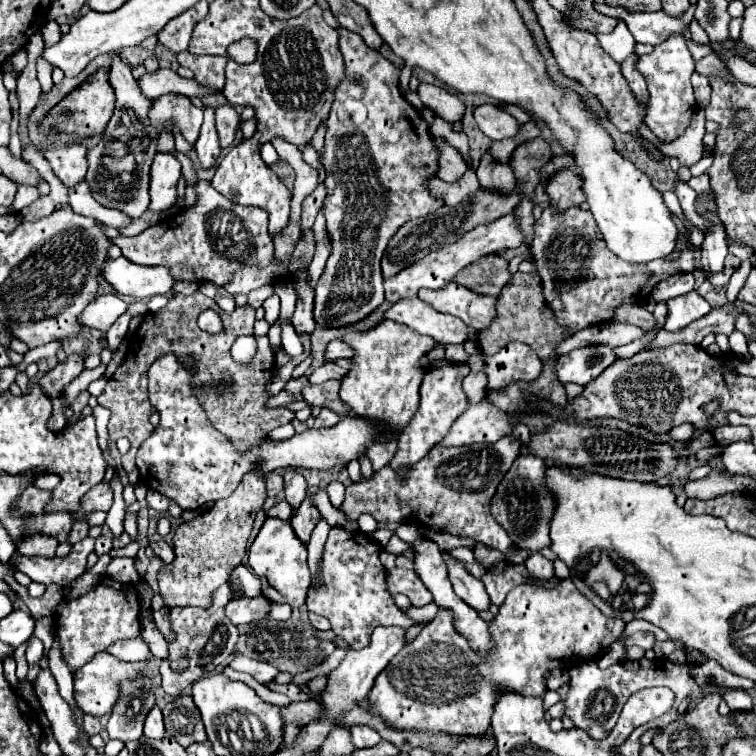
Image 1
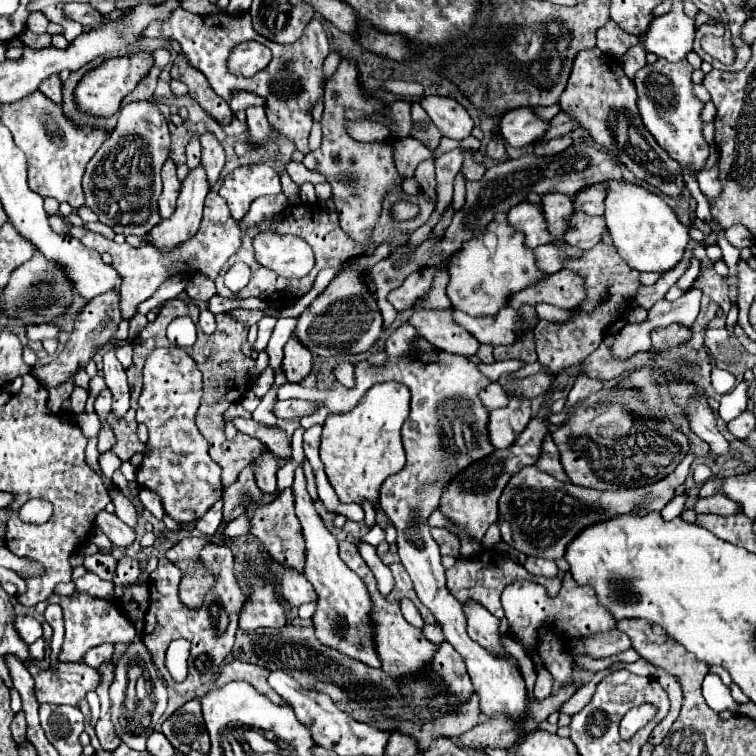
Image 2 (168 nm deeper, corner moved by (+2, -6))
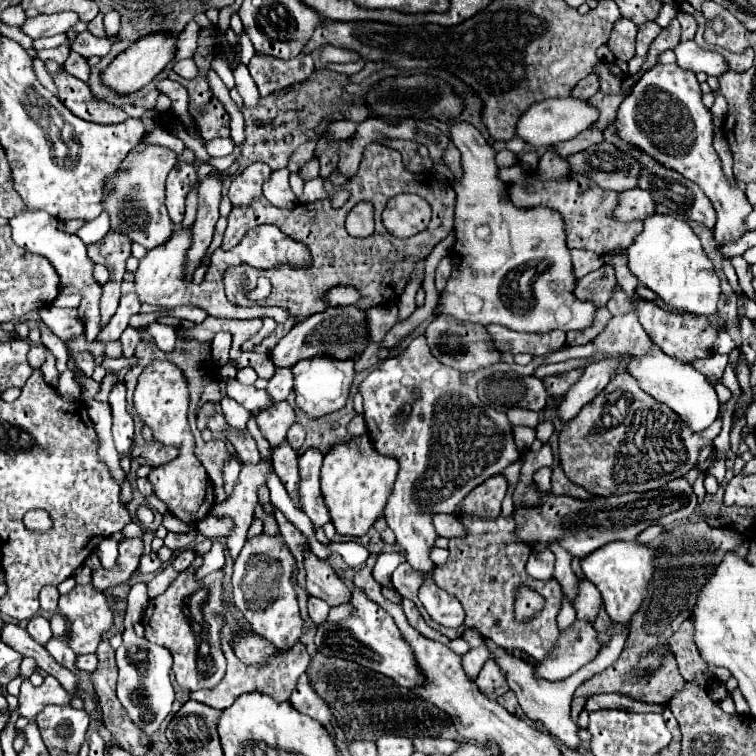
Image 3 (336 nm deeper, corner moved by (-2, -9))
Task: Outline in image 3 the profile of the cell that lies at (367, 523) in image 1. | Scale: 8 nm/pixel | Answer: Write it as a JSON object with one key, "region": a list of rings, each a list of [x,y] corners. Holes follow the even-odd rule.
{"region":[[[306,450],[298,458],[300,508],[312,520],[314,530],[322,528],[330,520],[322,494],[320,494],[320,466],[322,466],[322,454],[318,450]]]}

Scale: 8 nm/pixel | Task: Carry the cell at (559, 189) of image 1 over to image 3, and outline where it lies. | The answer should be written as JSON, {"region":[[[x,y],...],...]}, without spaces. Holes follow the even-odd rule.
{"region":[[[632,188],[618,194],[618,208],[616,208],[616,220],[620,222],[632,222],[632,220],[644,220],[646,216],[656,212],[656,204],[650,196],[650,192]]]}

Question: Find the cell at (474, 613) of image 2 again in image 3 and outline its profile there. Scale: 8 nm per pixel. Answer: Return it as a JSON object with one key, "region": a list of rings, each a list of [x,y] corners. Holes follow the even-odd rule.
{"region":[[[626,632],[612,636],[610,644],[608,644],[608,646],[606,646],[606,648],[604,648],[590,664],[586,664],[586,666],[580,668],[576,674],[572,674],[570,678],[560,680],[560,682],[538,680],[538,678],[534,676],[534,668],[532,668],[530,664],[526,664],[524,660],[514,658],[512,654],[508,654],[504,648],[498,648],[498,646],[496,646],[494,642],[490,642],[488,638],[486,638],[486,644],[488,644],[490,652],[496,654],[496,660],[498,660],[498,664],[500,664],[502,672],[508,676],[510,690],[518,696],[518,702],[520,702],[520,708],[522,708],[524,716],[530,718],[530,720],[534,720],[534,722],[542,722],[544,728],[548,730],[548,734],[554,736],[554,738],[558,738],[566,748],[578,750],[578,746],[580,746],[578,726],[576,726],[576,722],[572,722],[572,718],[570,718],[570,702],[572,702],[574,690],[576,690],[584,680],[588,680],[590,676],[600,674],[600,672],[602,672],[604,668],[608,668],[614,660],[618,660],[618,656],[620,656],[620,652],[622,652],[622,648],[624,648],[624,644],[626,644],[626,638],[628,638]]]}

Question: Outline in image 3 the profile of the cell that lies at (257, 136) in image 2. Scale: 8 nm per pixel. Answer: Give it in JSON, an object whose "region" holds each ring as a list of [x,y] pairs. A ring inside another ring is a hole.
{"region":[[[240,64],[240,66],[234,70],[234,78],[236,78],[236,90],[238,90],[238,94],[242,96],[244,104],[246,104],[246,106],[256,106],[260,94],[256,92],[256,84],[254,84],[254,80],[250,78],[248,68],[246,68],[244,64]]]}

